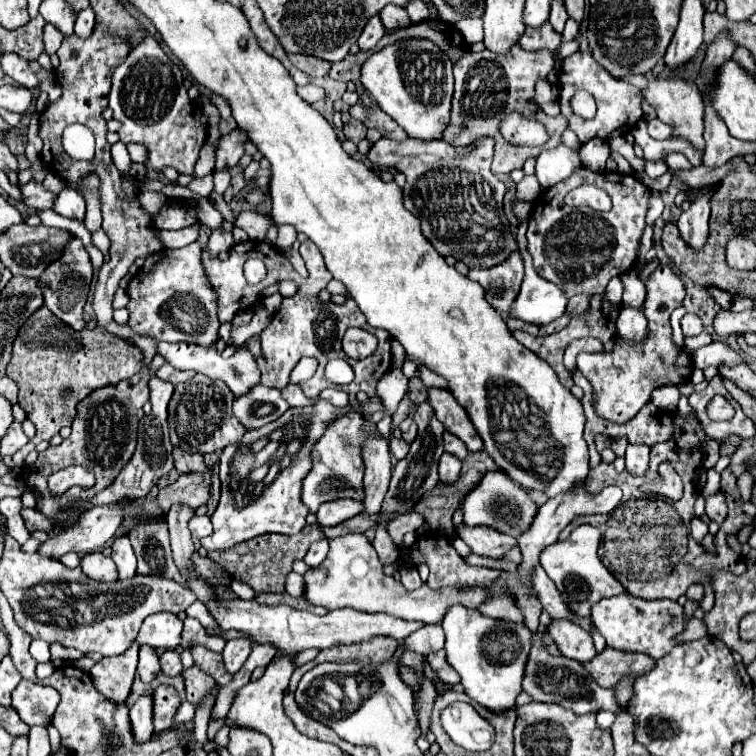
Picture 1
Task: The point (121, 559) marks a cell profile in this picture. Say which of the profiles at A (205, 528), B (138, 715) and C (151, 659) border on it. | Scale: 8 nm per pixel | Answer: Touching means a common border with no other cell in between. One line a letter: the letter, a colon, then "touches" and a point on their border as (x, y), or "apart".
A: apart
B: apart
C: apart

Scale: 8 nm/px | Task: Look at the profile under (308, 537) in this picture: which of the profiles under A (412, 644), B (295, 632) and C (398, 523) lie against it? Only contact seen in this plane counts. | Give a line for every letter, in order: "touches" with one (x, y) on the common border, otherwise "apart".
A: apart
B: touches (221, 565)
C: apart

